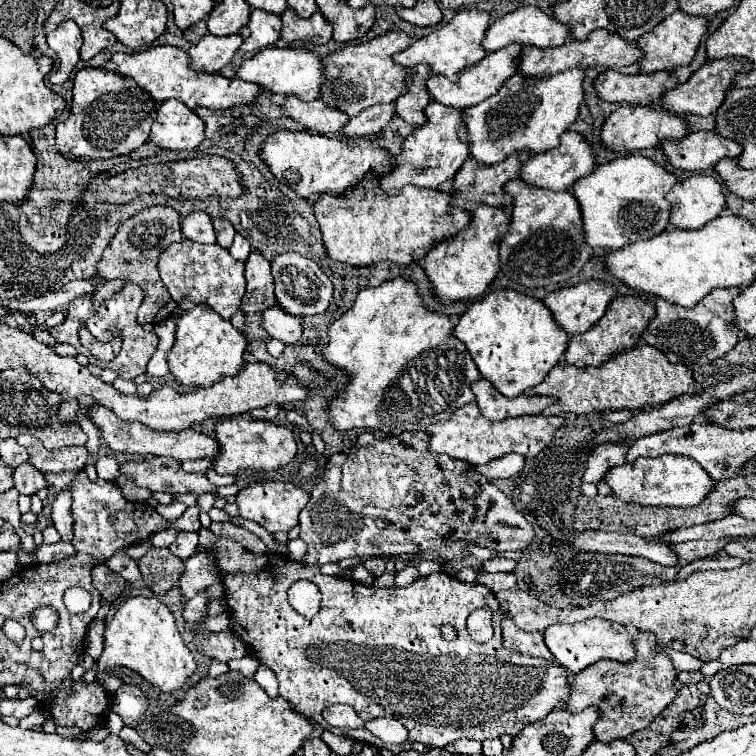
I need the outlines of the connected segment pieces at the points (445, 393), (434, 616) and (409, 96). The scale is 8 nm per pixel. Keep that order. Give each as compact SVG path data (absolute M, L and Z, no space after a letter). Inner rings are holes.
M406 277L384 281L378 287L368 287L358 293L352 309L330 325L330 341L324 349L326 361L342 367L350 375L346 395L330 403L330 423L336 429L372 429L388 435L400 431L418 431L428 425L448 419L454 409L472 403L474 393L470 385L480 379L466 345L454 335L454 323L448 315L426 309L418 285Z
M218 537L218 543L212 549L198 547L198 551L210 553L220 571L224 585L224 605L228 607L228 617L232 621L230 631L242 639L244 647L252 657L256 657L262 665L274 671L280 683L280 697L288 699L298 711L302 711L314 723L320 723L324 729L336 735L370 743L380 749L384 747L392 753L412 749L414 741L420 741L428 747L444 749L446 745L462 737L478 741L502 735L514 737L522 731L524 725L544 719L556 707L564 707L564 703L570 697L568 669L546 659L512 653L502 645L500 621L504 617L504 611L494 593L480 583L462 583L456 577L438 571L428 577L416 579L408 587L378 589L338 575L324 575L318 565L300 565L298 561L286 555L256 555L244 549L238 541L228 537ZM298 579L318 583L322 603L320 611L314 617L300 615L290 607L286 599L286 591ZM484 605L494 609L494 641L476 643L466 631L466 617L474 609ZM444 625L452 625L456 629L454 641L446 641L442 637ZM336 703L354 707L354 711L364 723L378 717L398 719L408 729L408 741L402 745L386 745L378 737L374 737L366 727L330 727L324 721L322 711Z
M420 63L420 65L412 67L412 73L408 75L408 81L406 81L408 89L406 89L404 95L400 95L396 99L396 113L404 121L408 121L416 127L420 127L428 121L424 117L424 107L432 101L432 97L428 93L428 87L426 87L426 79L430 75L432 75L432 69L428 69L426 63Z

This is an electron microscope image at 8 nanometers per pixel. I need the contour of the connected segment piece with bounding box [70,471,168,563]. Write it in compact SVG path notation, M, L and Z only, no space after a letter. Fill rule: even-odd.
M84 471L76 475L70 485L72 493L72 519L74 519L74 539L72 545L76 551L88 553L94 557L96 563L104 563L112 553L130 547L136 541L148 539L152 533L168 527L168 521L162 519L154 507L148 503L130 503L124 501L120 489L112 481L90 481Z

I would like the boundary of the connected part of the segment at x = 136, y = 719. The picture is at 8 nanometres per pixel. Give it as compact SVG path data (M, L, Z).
M120 685L116 689L114 701L112 701L112 711L124 719L124 725L136 727L136 723L140 723L144 719L146 707L148 707L148 699L138 687Z

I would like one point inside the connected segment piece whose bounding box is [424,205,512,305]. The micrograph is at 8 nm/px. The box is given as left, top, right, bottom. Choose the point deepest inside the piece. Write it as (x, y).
(460, 268)

